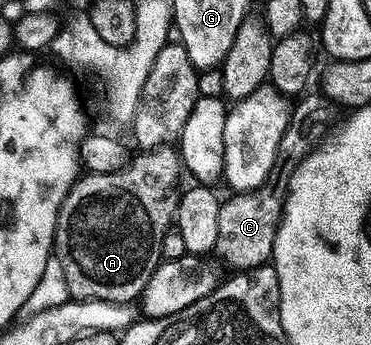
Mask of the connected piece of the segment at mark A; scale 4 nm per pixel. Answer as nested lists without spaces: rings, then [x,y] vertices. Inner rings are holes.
[[[173,146],[141,150],[137,154],[138,156],[134,160],[132,157],[123,167],[114,172],[90,172],[82,175],[69,189],[69,193],[65,196],[65,201],[61,204],[61,209],[57,215],[57,229],[53,235],[53,247],[55,249],[55,258],[63,266],[63,274],[67,278],[67,286],[69,287],[69,295],[74,300],[110,300],[116,304],[128,304],[136,301],[145,291],[151,274],[162,262],[163,234],[170,232],[175,224],[179,189],[182,187],[181,174],[183,175],[183,165],[178,149]]]

